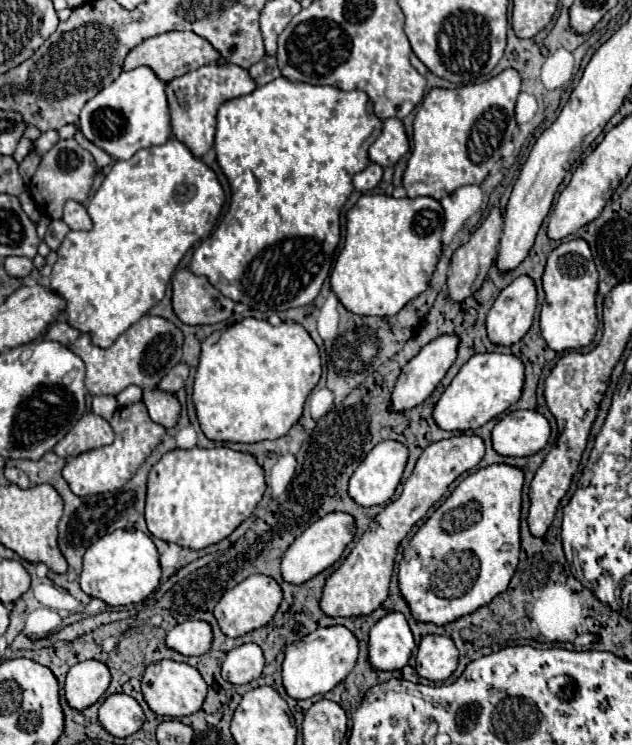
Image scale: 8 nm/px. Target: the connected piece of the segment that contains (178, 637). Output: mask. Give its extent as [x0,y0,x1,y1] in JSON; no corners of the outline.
[166,620,212,656]

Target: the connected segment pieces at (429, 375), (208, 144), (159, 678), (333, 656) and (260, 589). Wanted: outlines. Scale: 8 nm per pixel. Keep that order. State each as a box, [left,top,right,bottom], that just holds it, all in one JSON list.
[[390,334,458,412],[166,64,256,158],[142,660,206,716],[282,626,358,700],[214,574,282,638]]

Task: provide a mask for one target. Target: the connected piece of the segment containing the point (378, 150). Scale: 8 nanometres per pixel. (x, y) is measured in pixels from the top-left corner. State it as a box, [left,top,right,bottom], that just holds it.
[368,118,410,168]

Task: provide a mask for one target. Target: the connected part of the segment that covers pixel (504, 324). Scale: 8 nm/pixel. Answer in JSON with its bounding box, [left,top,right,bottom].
[486,276,536,346]

